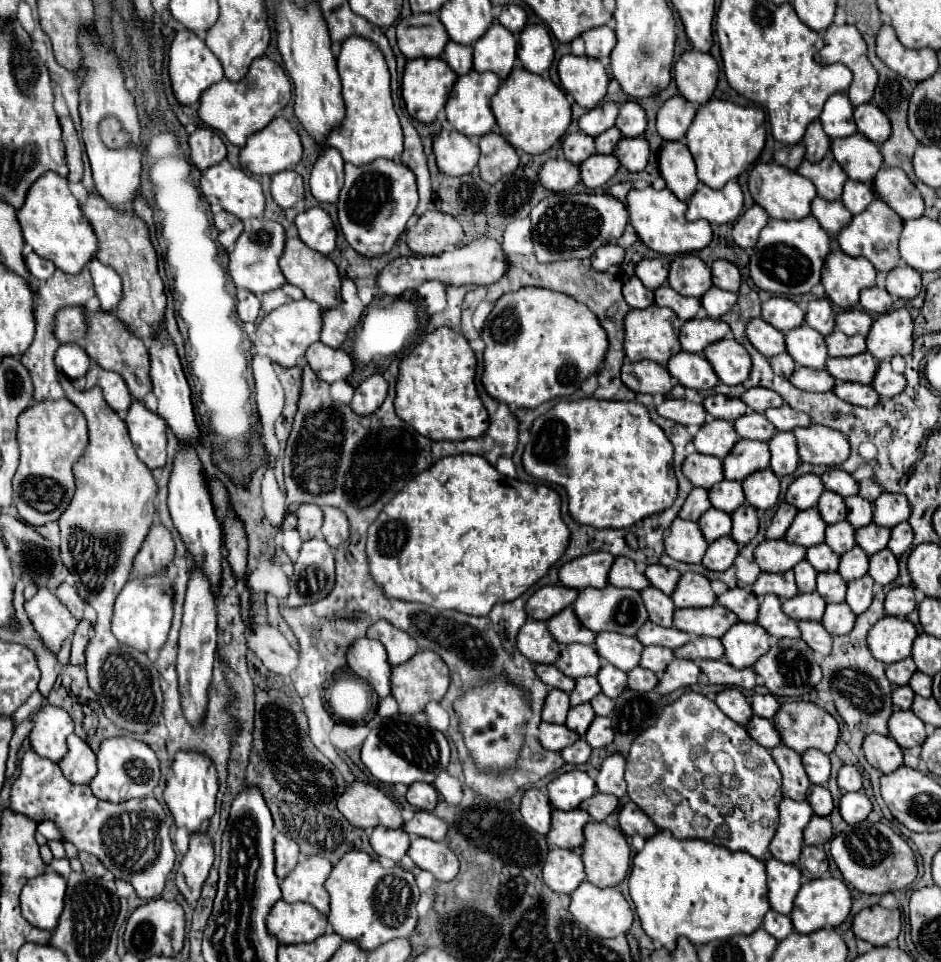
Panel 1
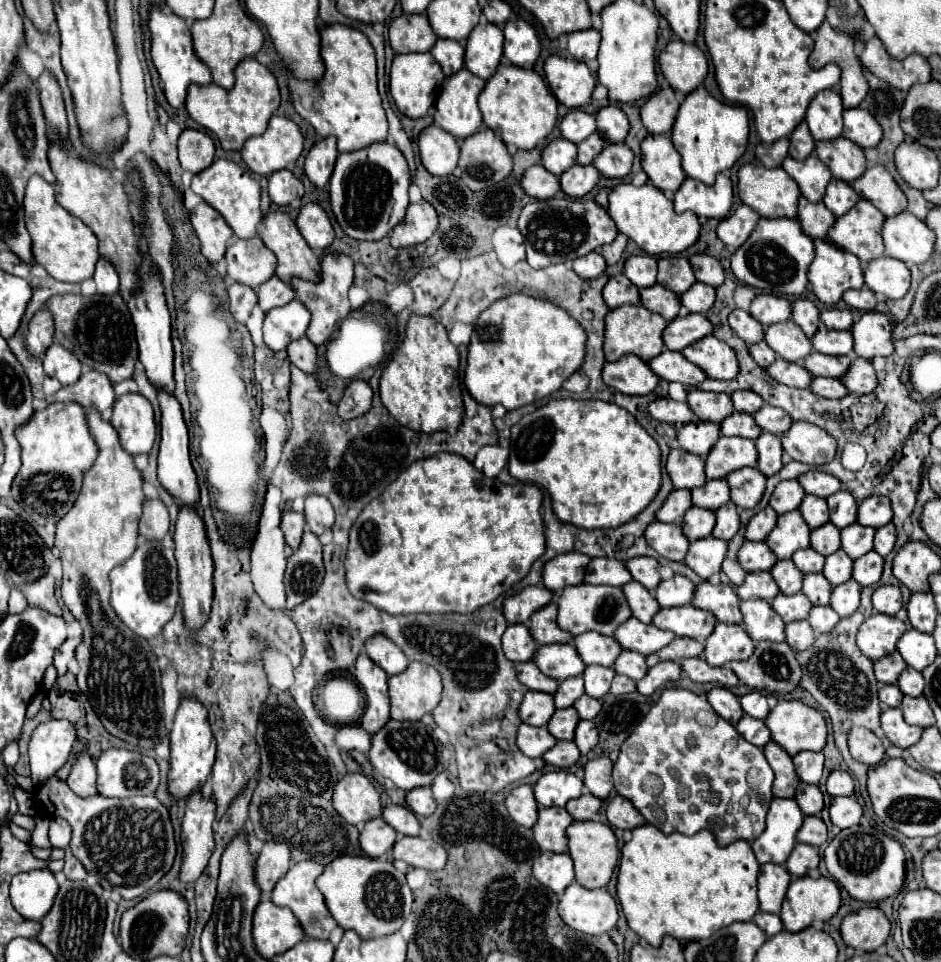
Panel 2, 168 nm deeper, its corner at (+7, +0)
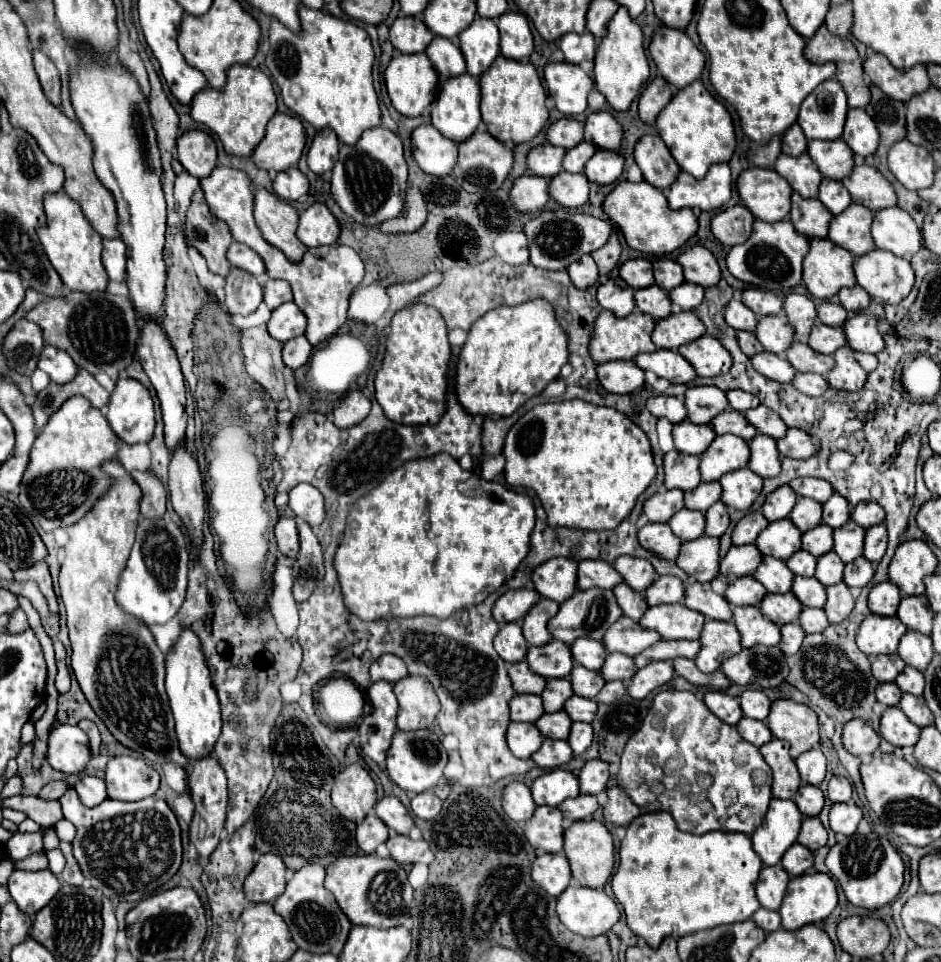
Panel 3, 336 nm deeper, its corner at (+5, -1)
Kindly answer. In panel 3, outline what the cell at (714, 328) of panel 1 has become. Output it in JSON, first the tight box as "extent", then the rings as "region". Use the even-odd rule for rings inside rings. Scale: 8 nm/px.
{"extent":[652,311,706,349],"region":[[[682,311],[658,321],[652,333],[652,341],[658,349],[678,349],[680,345],[700,339],[704,333],[706,327],[702,327],[698,315],[692,311]]]}

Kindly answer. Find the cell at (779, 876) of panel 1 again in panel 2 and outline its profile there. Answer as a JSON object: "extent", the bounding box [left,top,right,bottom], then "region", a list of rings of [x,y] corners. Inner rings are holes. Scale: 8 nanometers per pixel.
{"extent":[758,864,790,914],"region":[[[762,864],[758,874],[758,900],[760,910],[778,914],[784,894],[790,884],[790,874],[780,864]]]}

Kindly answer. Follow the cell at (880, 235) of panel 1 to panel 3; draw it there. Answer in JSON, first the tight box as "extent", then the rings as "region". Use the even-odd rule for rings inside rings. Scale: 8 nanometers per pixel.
{"extent":[828,203,876,257],"region":[[[852,203],[846,211],[830,221],[828,239],[838,247],[844,247],[854,257],[866,255],[876,249],[870,233],[870,223],[874,221],[874,213],[860,203]]]}

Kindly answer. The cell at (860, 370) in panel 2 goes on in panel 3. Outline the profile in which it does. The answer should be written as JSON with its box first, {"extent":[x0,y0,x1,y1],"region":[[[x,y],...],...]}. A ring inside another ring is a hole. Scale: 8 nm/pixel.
{"extent":[826,345,868,391],"region":[[[848,345],[840,347],[834,353],[834,359],[836,359],[836,367],[826,377],[830,387],[842,391],[860,391],[868,379],[868,373],[856,361],[854,349]]]}

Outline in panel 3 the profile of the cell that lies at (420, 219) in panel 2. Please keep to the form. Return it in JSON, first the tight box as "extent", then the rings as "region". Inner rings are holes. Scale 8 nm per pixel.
{"extent":[380,187,428,233],"region":[[[410,187],[406,193],[406,203],[402,213],[396,219],[390,219],[380,225],[382,233],[414,233],[418,231],[428,217],[428,207],[424,203],[424,195],[418,187]]]}

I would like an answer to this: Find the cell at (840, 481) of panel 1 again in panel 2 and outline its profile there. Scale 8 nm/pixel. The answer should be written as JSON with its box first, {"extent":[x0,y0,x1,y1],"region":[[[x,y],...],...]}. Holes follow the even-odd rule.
{"extent":[798,470,842,498],"region":[[[822,470],[806,472],[806,474],[802,474],[798,478],[798,482],[800,482],[800,486],[804,488],[806,494],[816,494],[820,498],[828,498],[828,496],[836,494],[842,488],[842,484],[840,484],[838,478],[822,472]]]}

